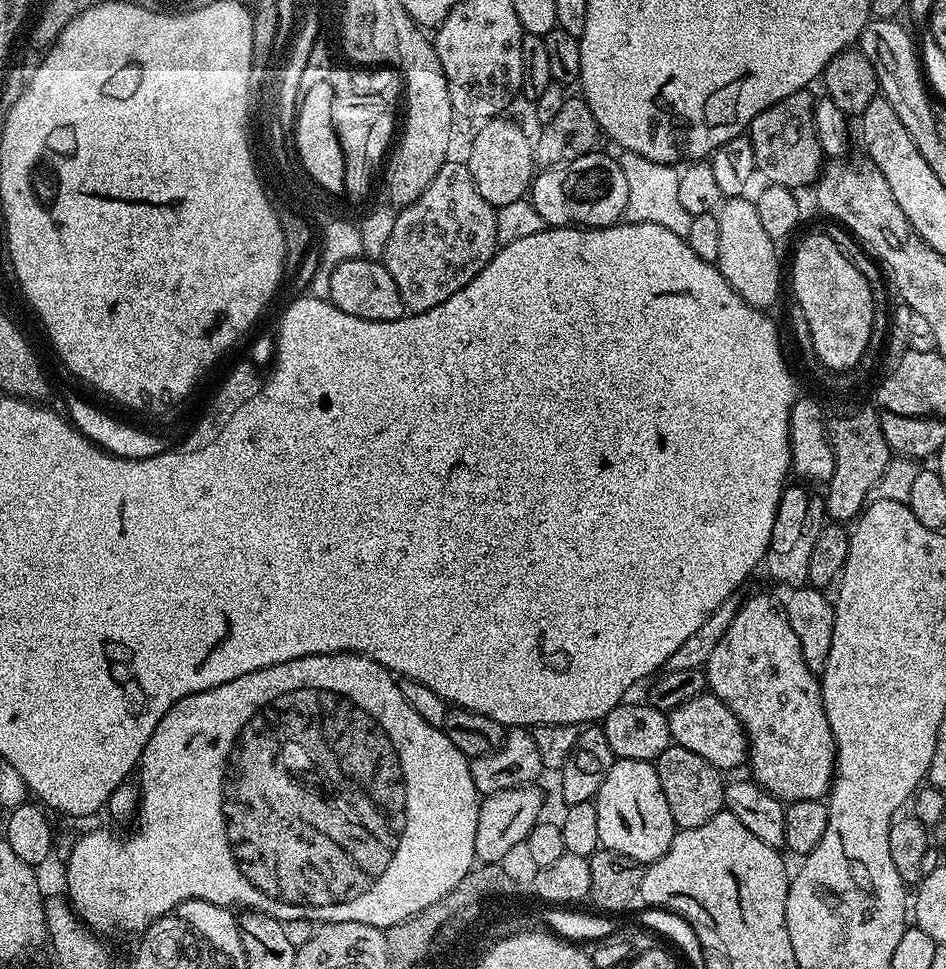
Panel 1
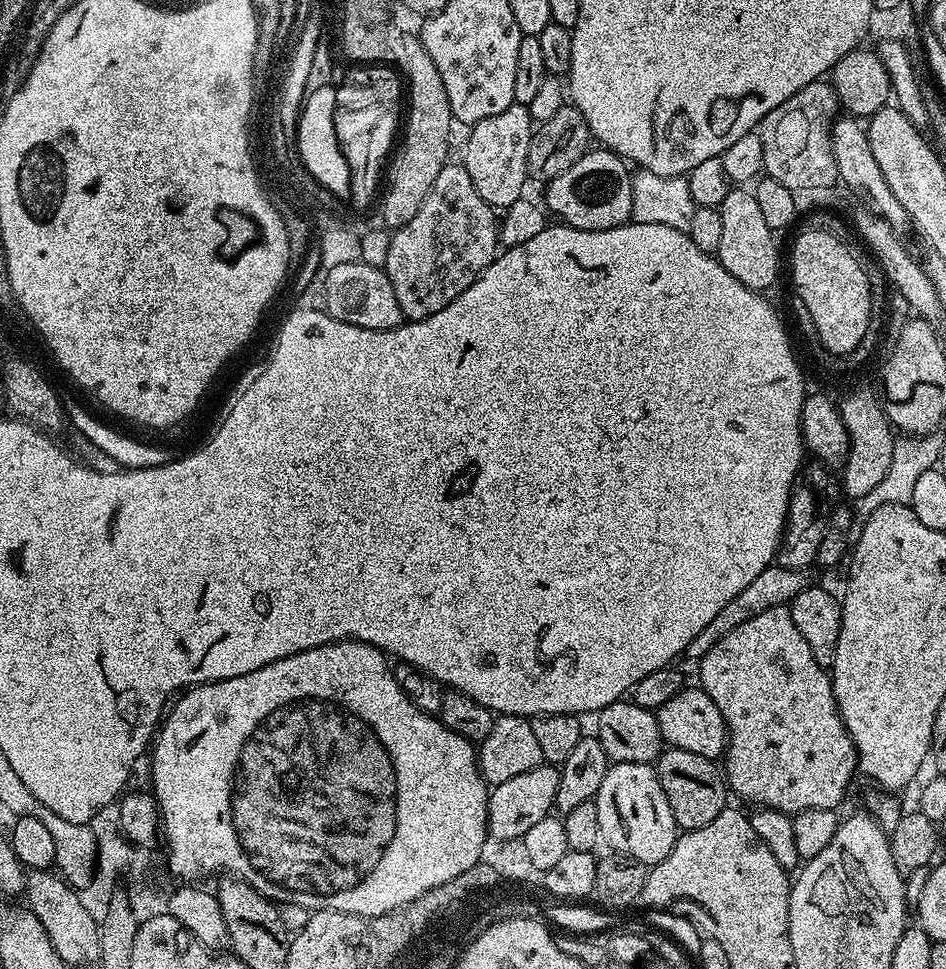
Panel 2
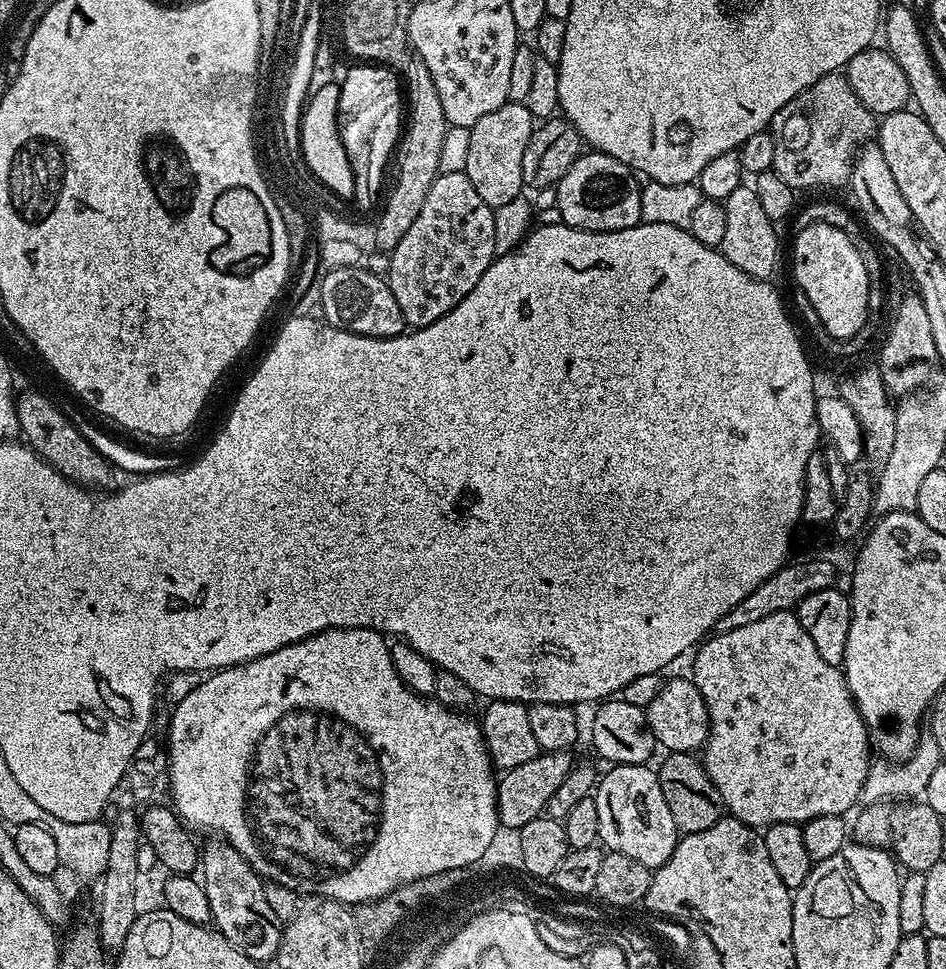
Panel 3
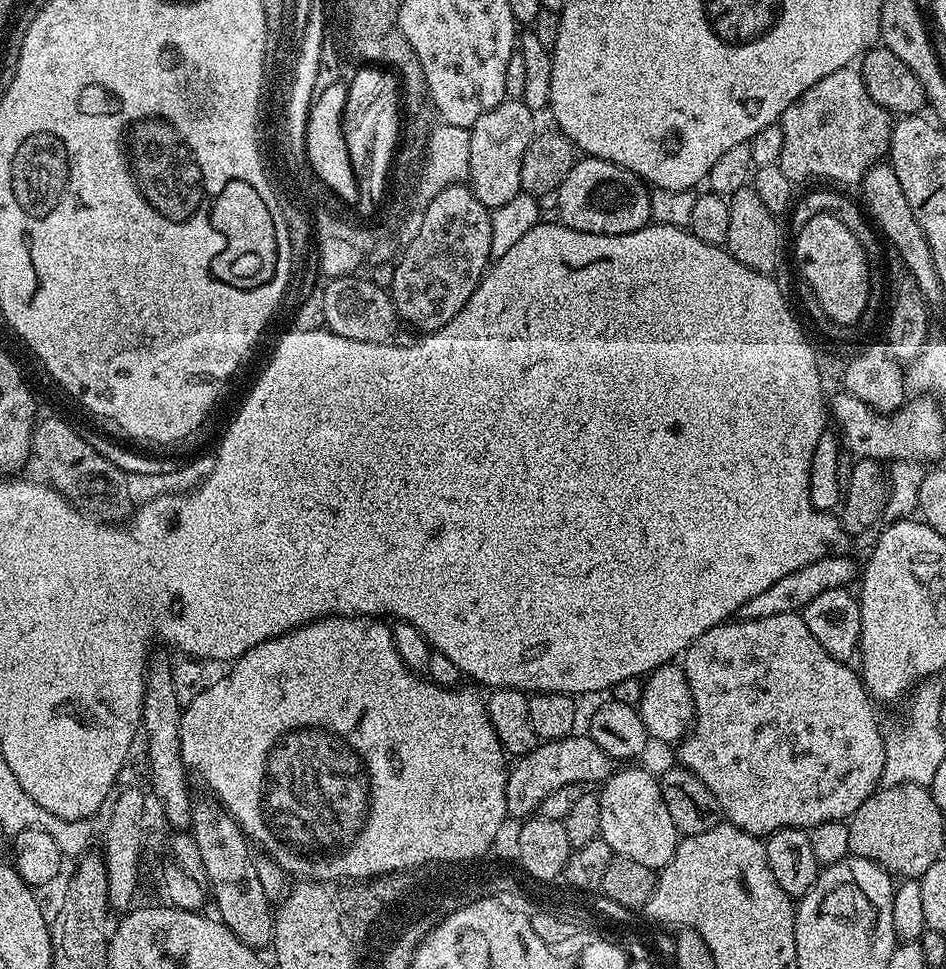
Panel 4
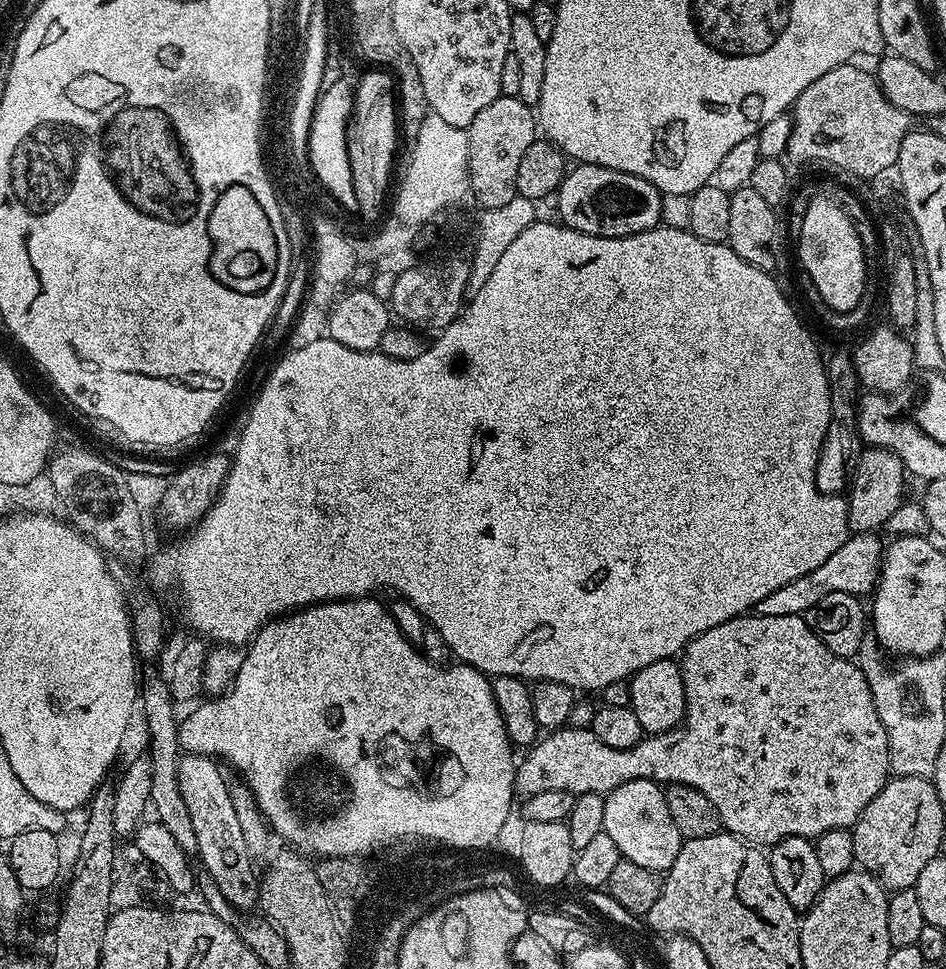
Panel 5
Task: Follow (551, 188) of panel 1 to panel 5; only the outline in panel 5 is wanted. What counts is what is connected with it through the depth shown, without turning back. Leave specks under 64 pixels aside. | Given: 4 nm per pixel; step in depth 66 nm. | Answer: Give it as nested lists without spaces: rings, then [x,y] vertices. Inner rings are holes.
[[[577,163],[554,193],[564,227],[602,238],[622,238],[649,232],[660,224],[662,194],[646,178],[610,170],[597,164]]]

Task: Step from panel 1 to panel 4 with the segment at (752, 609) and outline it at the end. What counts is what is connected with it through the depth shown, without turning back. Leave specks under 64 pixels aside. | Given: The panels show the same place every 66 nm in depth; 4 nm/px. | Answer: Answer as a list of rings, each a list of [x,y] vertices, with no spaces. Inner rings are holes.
[[[798,612],[774,614],[774,618],[757,620],[733,619],[731,622],[716,624],[682,653],[682,667],[696,707],[696,718],[688,735],[679,741],[678,764],[679,767],[693,772],[702,782],[706,782],[710,790],[714,790],[714,798],[718,798],[718,806],[727,823],[761,838],[767,838],[783,828],[811,830],[822,822],[847,821],[848,817],[854,814],[854,810],[858,810],[858,806],[862,806],[862,802],[866,802],[866,798],[870,798],[872,793],[877,791],[883,774],[885,733],[882,730],[880,732],[876,712],[872,709],[874,702],[864,687],[864,681],[853,669],[851,672],[848,666],[845,661],[828,656],[826,650],[818,646],[818,638],[810,634],[803,615]]]

